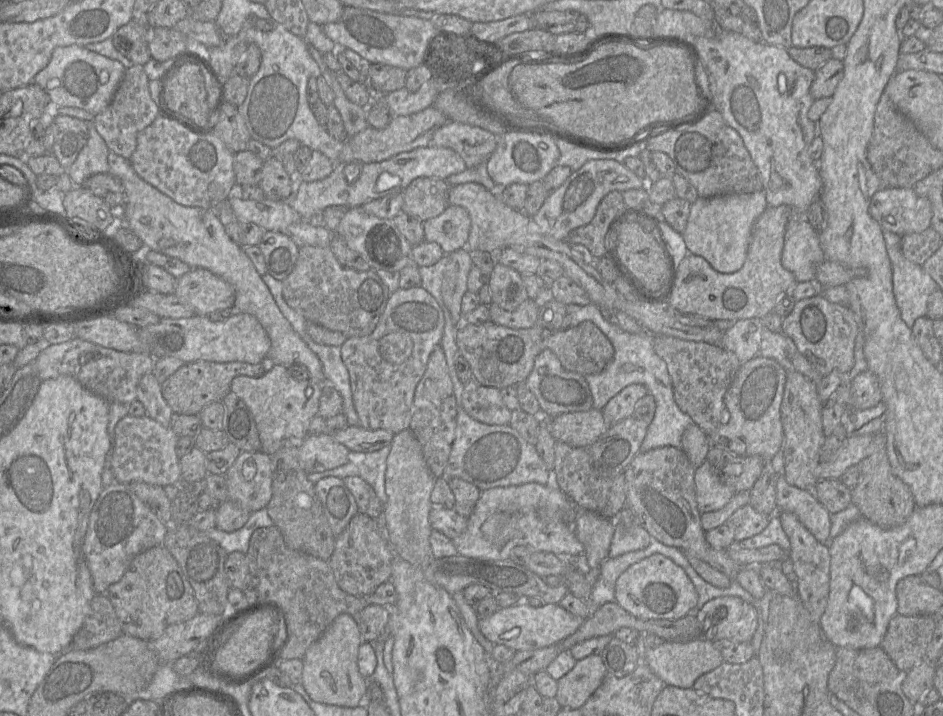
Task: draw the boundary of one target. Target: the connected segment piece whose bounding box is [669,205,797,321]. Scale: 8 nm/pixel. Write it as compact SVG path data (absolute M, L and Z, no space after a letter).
M786 205L768 206L753 225L747 258L740 270L720 273L701 256L688 254L679 263L677 280L669 304L683 313L716 320L762 319L774 311L779 298L791 291L795 276L781 263L784 247L785 223L794 215Z

